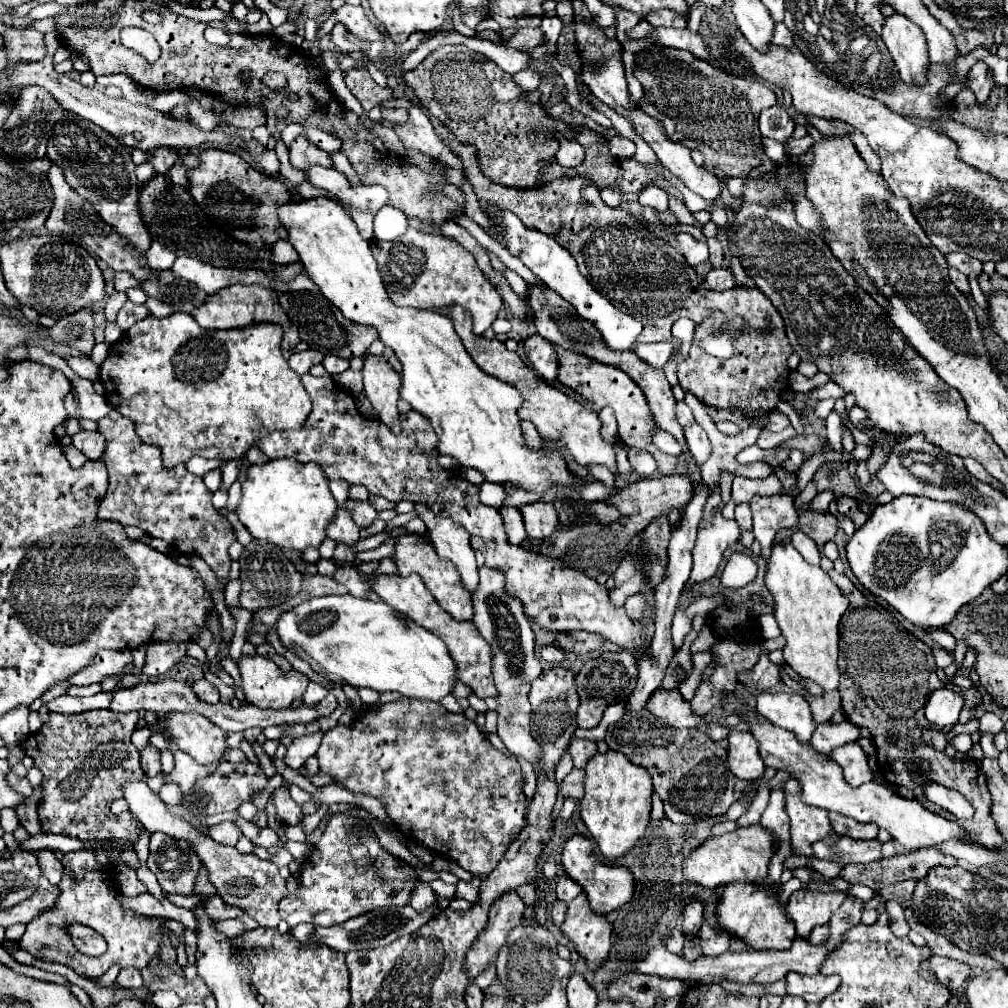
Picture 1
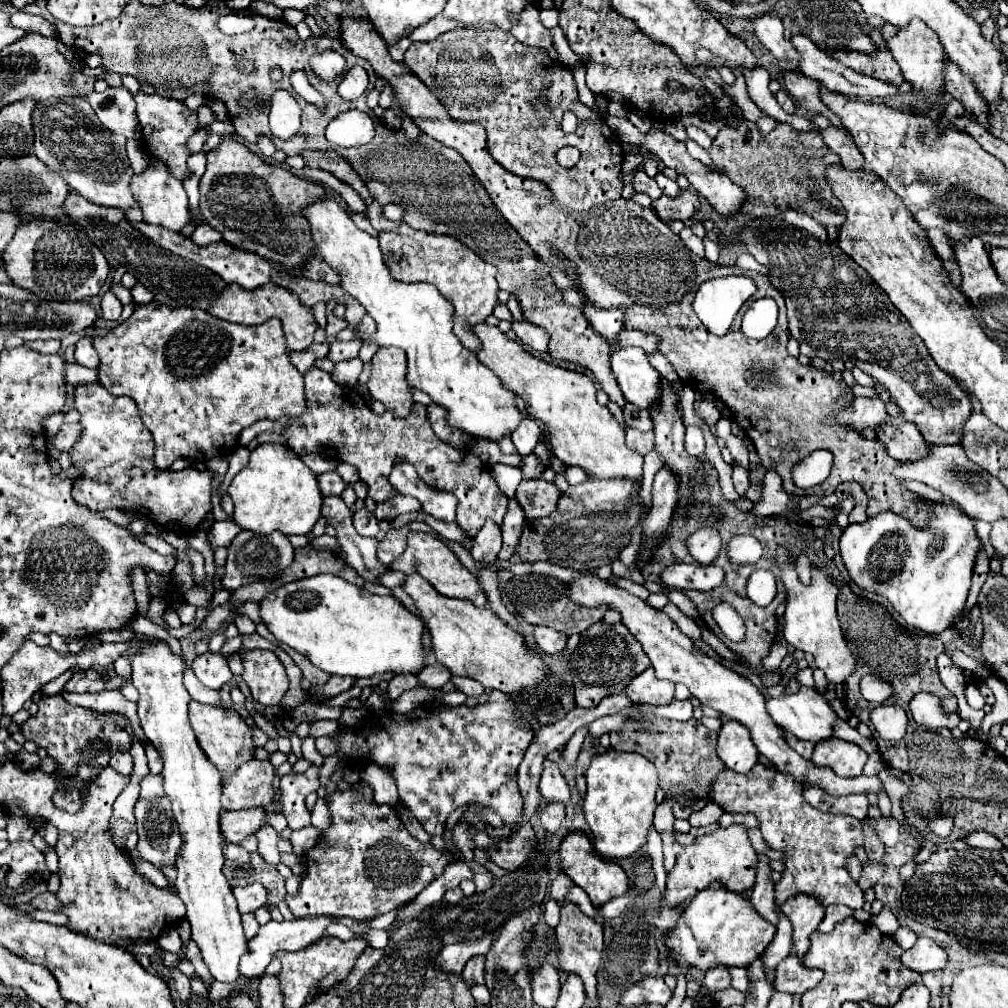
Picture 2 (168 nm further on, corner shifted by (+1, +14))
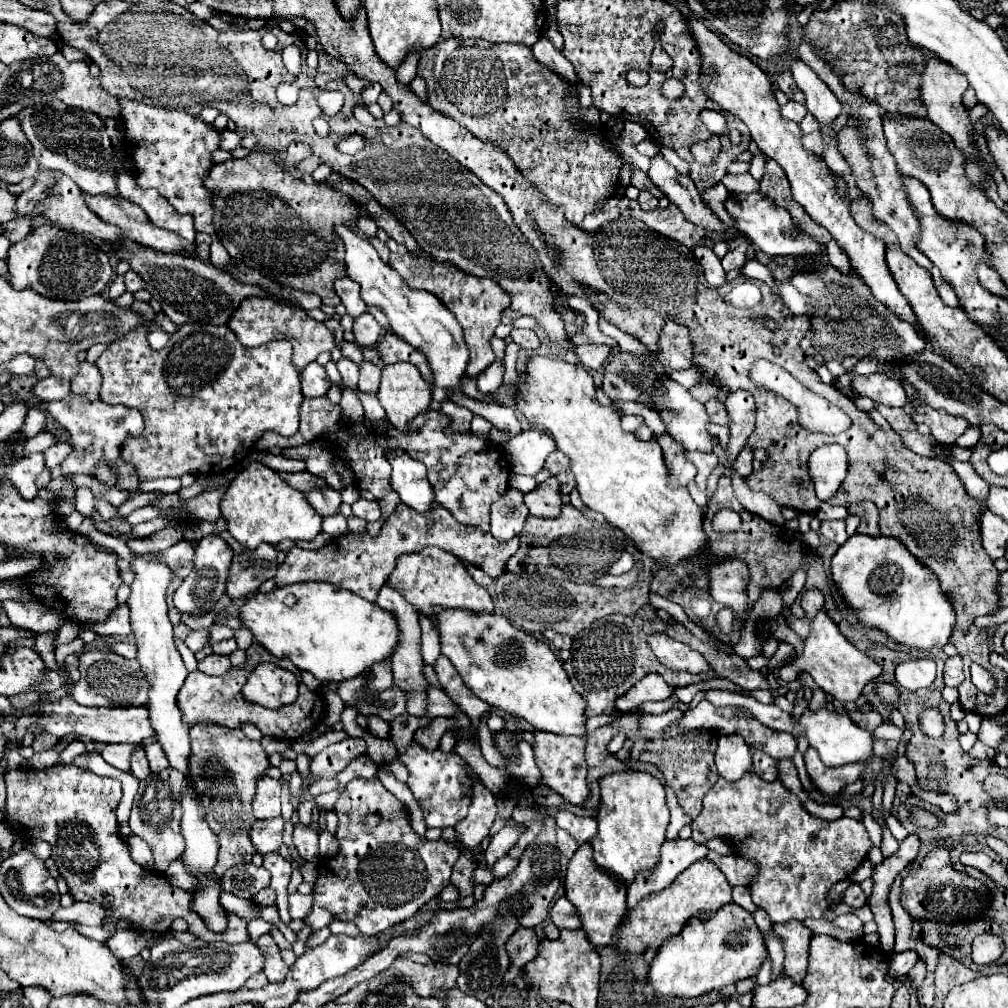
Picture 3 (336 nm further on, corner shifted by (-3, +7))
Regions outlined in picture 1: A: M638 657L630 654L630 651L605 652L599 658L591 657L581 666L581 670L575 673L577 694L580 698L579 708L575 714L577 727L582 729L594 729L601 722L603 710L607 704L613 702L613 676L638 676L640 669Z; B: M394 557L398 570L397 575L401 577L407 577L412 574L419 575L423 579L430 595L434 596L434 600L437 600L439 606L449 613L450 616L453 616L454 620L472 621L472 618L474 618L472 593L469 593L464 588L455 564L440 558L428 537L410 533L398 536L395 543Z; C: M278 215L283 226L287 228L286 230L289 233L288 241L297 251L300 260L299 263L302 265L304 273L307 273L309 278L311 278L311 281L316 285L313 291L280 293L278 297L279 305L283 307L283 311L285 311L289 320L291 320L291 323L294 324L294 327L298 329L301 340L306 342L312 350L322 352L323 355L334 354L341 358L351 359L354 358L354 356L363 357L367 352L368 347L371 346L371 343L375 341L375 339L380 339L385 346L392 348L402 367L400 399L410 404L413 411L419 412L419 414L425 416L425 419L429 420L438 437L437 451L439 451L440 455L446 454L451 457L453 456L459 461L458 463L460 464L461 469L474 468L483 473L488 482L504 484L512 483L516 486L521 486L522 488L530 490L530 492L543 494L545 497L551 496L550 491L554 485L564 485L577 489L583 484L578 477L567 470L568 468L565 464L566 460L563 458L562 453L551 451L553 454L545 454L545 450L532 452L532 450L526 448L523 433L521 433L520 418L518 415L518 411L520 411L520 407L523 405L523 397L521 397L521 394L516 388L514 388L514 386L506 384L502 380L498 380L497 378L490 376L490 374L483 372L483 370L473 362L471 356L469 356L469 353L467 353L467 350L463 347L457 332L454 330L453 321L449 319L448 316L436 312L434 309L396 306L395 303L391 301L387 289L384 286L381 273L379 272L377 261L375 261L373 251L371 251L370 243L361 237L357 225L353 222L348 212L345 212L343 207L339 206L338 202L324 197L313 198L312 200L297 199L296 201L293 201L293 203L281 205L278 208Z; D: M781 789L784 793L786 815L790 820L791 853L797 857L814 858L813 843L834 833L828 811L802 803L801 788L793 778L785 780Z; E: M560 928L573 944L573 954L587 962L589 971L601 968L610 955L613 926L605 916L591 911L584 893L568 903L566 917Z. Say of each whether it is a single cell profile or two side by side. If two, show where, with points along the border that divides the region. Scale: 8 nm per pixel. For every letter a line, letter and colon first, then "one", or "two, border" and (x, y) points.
A: one
B: one
C: two, border (317, 286), (317, 289), (347, 319), (371, 325), (376, 330), (378, 338)
D: one
E: one

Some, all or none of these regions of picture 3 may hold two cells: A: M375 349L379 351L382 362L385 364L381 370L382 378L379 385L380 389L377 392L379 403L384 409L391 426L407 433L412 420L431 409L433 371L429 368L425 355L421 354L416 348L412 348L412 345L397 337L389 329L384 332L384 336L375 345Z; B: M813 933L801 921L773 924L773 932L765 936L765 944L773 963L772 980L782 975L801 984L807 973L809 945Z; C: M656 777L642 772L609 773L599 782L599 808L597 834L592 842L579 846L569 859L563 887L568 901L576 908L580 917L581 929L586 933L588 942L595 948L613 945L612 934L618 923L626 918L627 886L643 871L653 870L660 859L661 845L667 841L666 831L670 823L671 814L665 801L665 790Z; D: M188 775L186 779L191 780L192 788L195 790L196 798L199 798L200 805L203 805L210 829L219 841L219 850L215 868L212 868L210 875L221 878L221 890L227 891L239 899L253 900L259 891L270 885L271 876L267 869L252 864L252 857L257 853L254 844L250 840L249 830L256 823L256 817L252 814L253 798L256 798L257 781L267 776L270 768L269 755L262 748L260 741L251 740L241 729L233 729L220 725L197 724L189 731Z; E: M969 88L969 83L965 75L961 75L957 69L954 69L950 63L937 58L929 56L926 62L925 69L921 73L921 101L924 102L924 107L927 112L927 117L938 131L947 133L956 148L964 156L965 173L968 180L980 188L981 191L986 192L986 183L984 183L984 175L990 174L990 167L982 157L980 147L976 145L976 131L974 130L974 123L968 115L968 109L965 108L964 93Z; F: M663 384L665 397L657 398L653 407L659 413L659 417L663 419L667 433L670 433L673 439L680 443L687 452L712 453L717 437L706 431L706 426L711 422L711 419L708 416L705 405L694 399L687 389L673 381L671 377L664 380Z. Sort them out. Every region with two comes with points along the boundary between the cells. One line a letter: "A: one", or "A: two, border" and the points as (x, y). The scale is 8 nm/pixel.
A: two, border (385, 364), (398, 361), (411, 362), (418, 369), (421, 377), (432, 388)
B: two, border (772, 932), (780, 939), (782, 945), (783, 974)
C: two, border (588, 844), (591, 846), (592, 859), (602, 869), (626, 886)
D: two, border (251, 862), (248, 861), (231, 866), (221, 877)
E: one
F: one

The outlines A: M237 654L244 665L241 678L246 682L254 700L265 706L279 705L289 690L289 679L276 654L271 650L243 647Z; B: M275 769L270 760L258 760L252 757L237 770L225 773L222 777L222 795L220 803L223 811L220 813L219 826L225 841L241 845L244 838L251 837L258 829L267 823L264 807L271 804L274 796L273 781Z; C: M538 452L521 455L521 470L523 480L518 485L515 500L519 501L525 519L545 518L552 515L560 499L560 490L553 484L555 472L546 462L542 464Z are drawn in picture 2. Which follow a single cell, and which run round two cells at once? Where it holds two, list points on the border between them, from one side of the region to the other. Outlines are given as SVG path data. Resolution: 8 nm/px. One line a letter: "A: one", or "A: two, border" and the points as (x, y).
A: one
B: two, border (263, 807), (243, 809), (223, 810)
C: two, border (523, 479), (542, 478), (552, 483)

